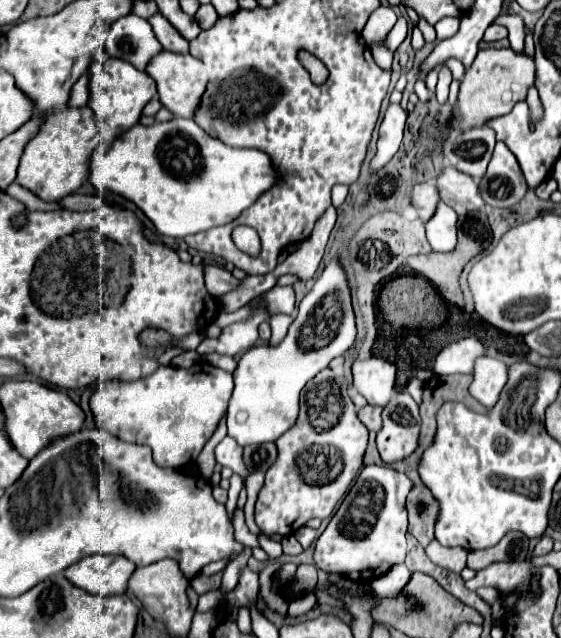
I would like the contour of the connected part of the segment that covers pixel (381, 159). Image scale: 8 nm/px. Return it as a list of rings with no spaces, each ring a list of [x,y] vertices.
[[[388,105],[384,119],[380,123],[380,137],[378,137],[378,151],[374,159],[370,161],[370,177],[374,177],[382,165],[388,165],[388,161],[396,155],[402,143],[402,131],[406,123],[406,111],[400,105]]]

